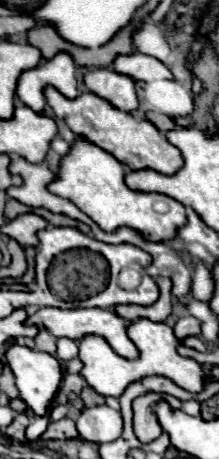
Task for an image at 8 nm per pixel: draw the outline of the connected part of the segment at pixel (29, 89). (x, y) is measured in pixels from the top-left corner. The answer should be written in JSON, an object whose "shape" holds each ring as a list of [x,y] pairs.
{"shape":[[[58,53],[56,57],[42,61],[38,67],[22,71],[18,79],[18,97],[24,105],[34,111],[44,111],[44,87],[56,87],[64,97],[74,99],[78,95],[76,89],[76,63],[68,53]]]}

